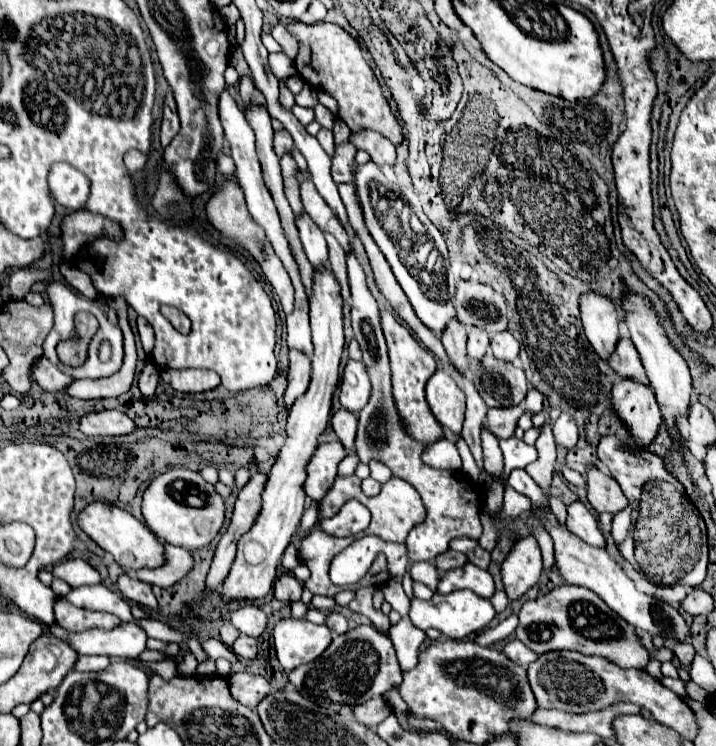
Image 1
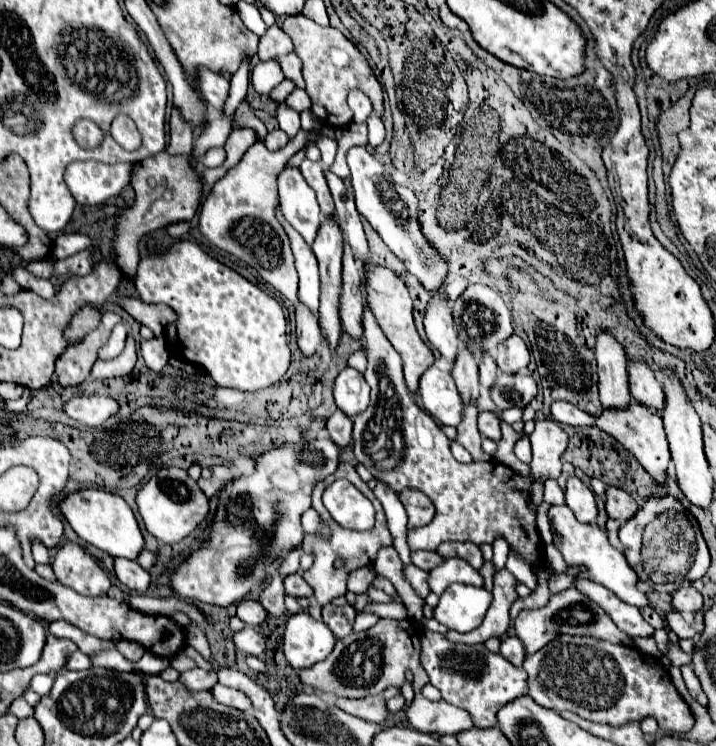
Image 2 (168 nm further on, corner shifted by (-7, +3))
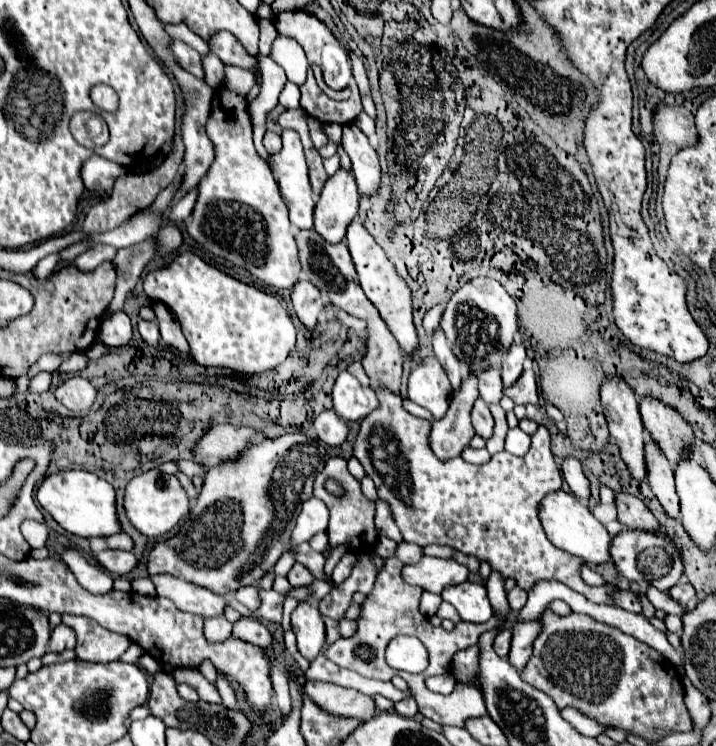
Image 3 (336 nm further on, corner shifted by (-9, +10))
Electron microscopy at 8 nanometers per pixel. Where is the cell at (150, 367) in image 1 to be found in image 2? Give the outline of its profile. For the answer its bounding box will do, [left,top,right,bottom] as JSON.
[141,339,169,373]

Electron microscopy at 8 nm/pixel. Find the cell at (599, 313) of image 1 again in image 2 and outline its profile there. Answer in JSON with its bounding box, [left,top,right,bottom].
[595,331,631,409]

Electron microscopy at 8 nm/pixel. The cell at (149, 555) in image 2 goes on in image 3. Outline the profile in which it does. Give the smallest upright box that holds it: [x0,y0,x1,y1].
[103,532,133,550]

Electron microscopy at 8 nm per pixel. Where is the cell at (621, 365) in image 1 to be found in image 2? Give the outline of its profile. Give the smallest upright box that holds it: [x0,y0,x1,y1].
[627,359,665,413]

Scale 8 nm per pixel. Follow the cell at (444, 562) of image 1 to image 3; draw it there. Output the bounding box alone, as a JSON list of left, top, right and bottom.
[395,542,423,564]

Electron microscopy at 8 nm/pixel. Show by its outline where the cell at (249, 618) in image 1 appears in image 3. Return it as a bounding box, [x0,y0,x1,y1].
[235,586,261,612]

